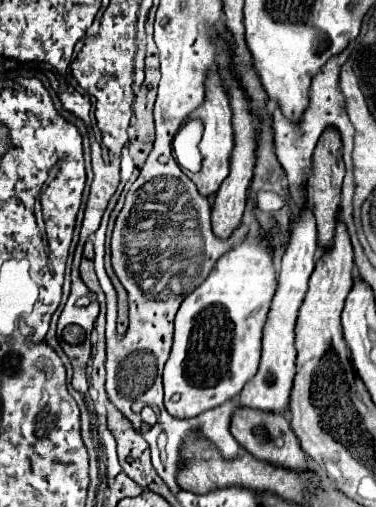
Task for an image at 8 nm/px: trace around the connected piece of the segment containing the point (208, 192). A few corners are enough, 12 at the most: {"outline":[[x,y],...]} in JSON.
{"outline":[[217,70],[207,72],[201,118],[201,172],[187,176],[213,196],[229,174],[235,146],[229,96]]}

